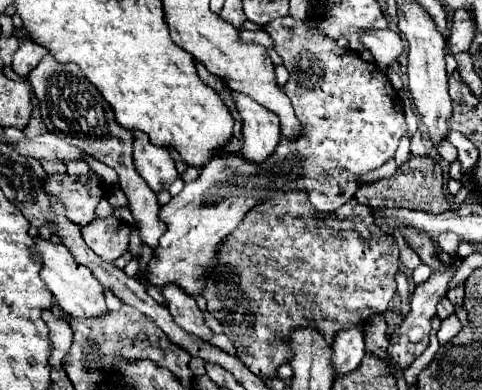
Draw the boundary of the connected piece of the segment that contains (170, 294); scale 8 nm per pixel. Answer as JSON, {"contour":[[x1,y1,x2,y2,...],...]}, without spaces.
{"contour":[[164,286,162,296,168,302,168,310,174,316,174,322,178,326,182,326,184,330,200,336,204,342,210,342,214,332,204,324,204,316,200,312,200,308,196,306,196,300,190,298,188,294,184,294,178,286]]}

